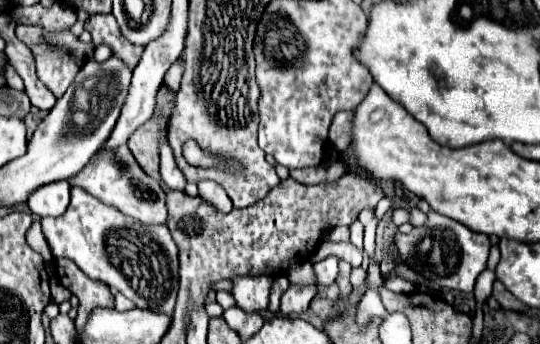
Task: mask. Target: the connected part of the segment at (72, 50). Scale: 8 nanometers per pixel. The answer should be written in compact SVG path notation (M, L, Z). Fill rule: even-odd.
M18 24L16 26L16 36L18 36L18 40L22 40L34 52L34 58L36 58L36 74L54 92L56 98L60 98L66 92L66 88L76 78L80 66L84 66L84 60L88 56L88 50L94 48L92 44L80 42L70 30L64 30L64 32L46 32L40 26L24 26L24 24Z

